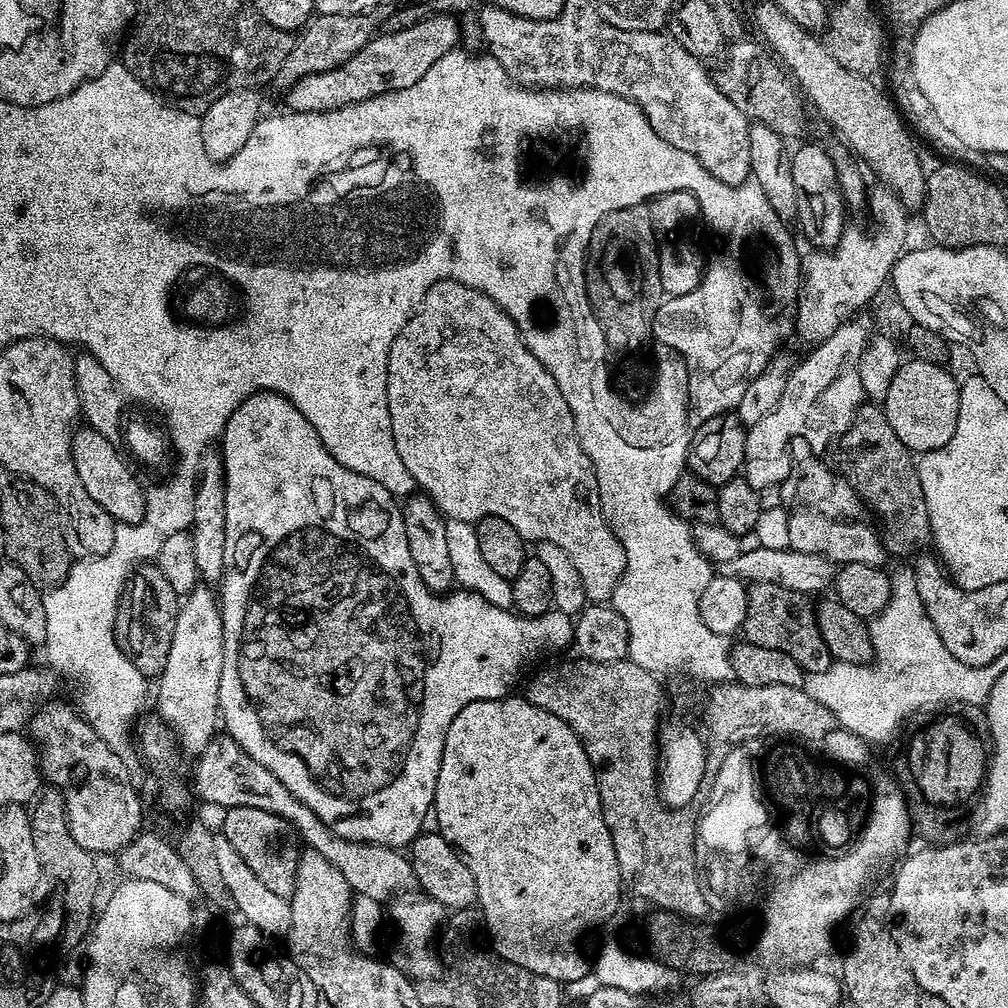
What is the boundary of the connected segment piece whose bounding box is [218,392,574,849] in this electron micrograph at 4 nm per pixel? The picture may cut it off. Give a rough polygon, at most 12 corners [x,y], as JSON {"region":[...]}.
{"region":[[222,433],[223,731],[403,849],[573,617],[437,594],[386,486]]}

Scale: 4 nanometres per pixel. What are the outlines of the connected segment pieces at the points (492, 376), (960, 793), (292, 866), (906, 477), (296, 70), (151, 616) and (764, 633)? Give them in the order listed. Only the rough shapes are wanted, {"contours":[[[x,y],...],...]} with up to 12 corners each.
{"contours":[[[486,293],[390,346],[413,485],[506,518],[611,601],[626,550],[574,414]],[[940,714],[912,768],[928,800],[960,808],[981,791],[986,740]],[[238,806],[222,834],[273,894],[291,897],[301,849],[281,816]],[[861,404],[831,467],[889,557],[932,540],[917,461],[883,407]],[[372,14],[317,15],[274,81],[334,70],[377,35]],[[154,562],[116,610],[122,654],[159,677],[181,597]],[[749,584],[747,643],[808,674],[834,663],[805,593]]]}

